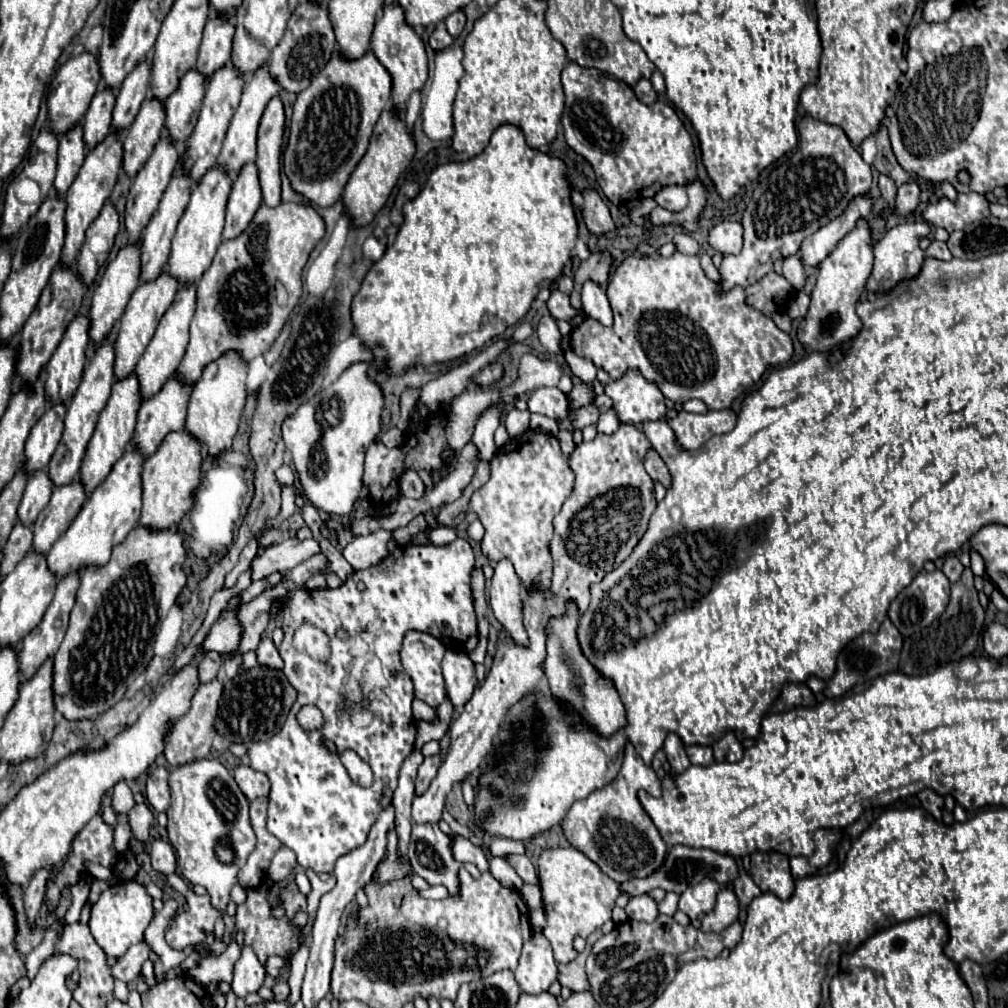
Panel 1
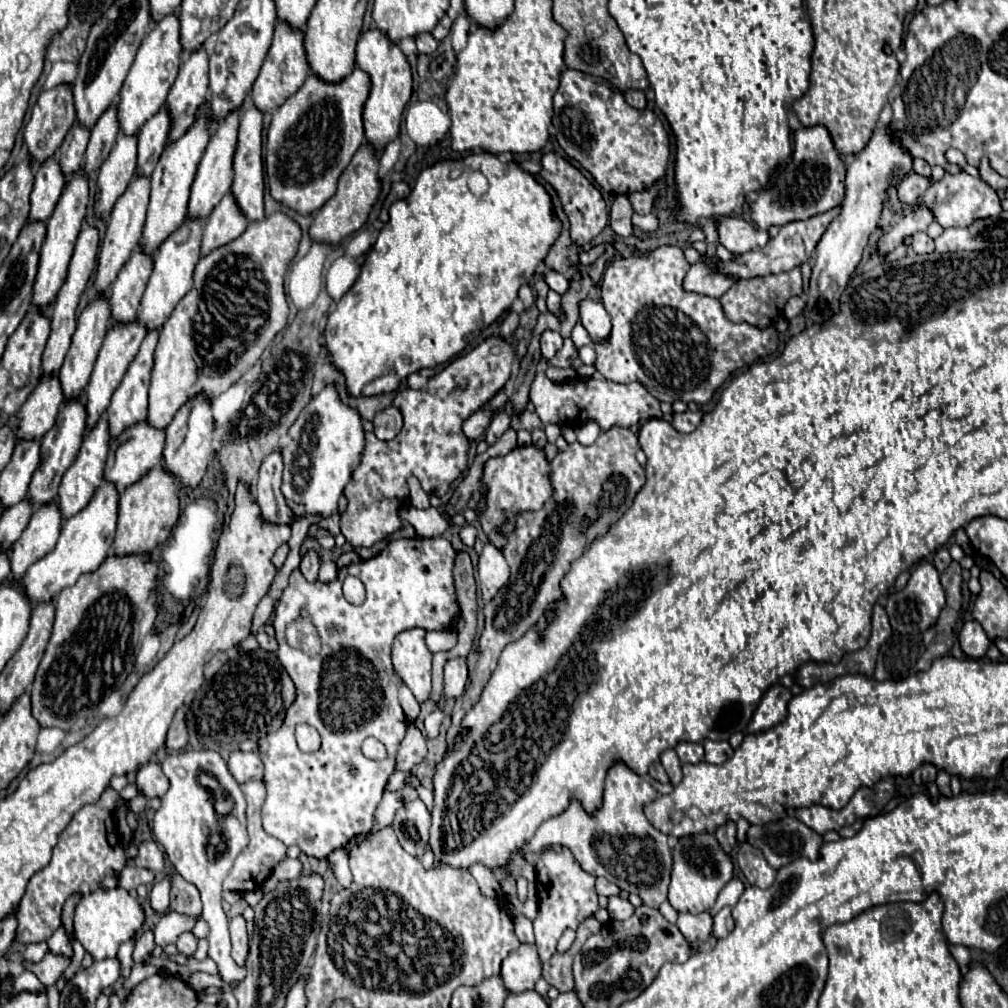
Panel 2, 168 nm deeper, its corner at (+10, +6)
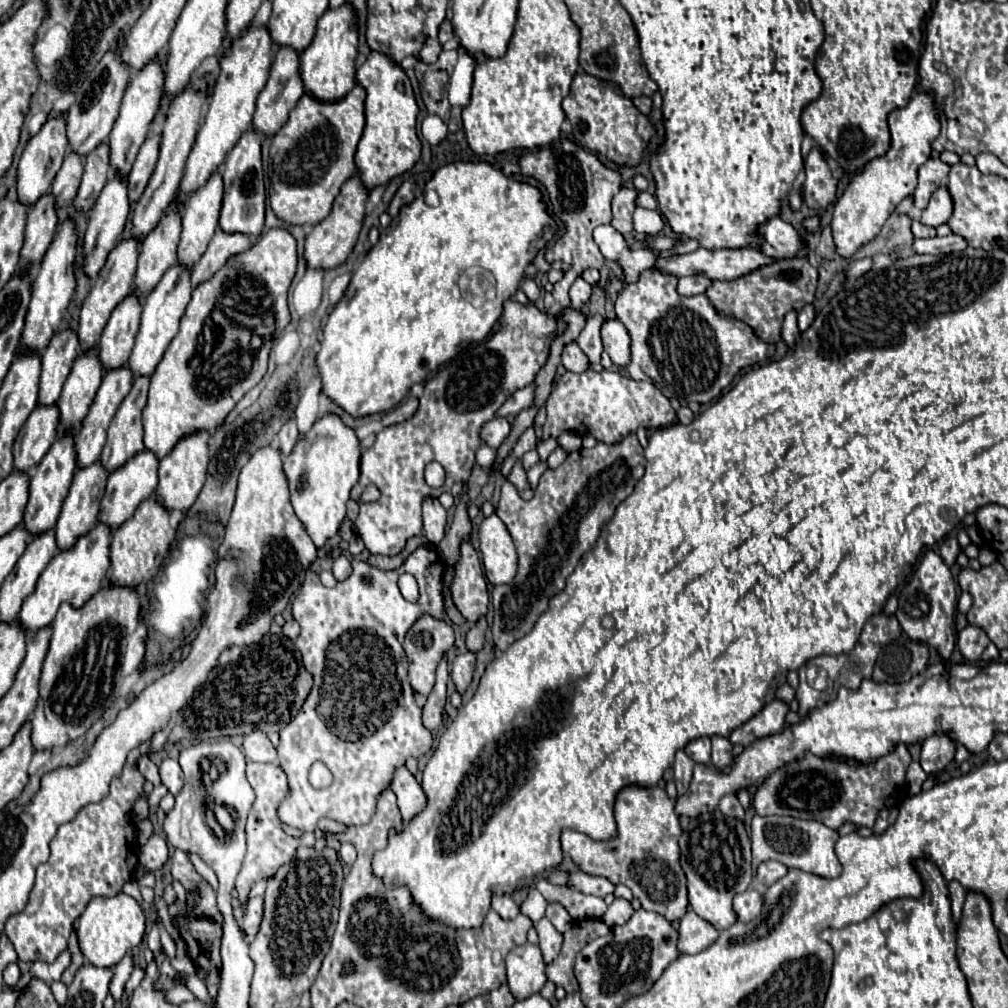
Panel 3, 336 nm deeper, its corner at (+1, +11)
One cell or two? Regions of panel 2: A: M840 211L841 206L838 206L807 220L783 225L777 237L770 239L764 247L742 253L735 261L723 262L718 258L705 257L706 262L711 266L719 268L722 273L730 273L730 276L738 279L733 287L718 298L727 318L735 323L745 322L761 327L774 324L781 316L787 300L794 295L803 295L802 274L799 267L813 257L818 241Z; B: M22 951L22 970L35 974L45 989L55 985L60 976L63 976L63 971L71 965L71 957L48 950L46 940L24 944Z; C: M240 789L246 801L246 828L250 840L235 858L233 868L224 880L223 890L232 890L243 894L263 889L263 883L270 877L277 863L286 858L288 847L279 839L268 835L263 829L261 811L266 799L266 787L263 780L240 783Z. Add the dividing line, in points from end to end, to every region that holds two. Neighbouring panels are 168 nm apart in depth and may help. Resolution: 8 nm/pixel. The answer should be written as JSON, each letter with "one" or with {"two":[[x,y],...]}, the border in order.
{"A":{"two":[[798,268],[795,266],[781,272],[750,276],[738,280]]},"B":{"two":[[48,950],[39,960],[24,960]]},"C":"one"}

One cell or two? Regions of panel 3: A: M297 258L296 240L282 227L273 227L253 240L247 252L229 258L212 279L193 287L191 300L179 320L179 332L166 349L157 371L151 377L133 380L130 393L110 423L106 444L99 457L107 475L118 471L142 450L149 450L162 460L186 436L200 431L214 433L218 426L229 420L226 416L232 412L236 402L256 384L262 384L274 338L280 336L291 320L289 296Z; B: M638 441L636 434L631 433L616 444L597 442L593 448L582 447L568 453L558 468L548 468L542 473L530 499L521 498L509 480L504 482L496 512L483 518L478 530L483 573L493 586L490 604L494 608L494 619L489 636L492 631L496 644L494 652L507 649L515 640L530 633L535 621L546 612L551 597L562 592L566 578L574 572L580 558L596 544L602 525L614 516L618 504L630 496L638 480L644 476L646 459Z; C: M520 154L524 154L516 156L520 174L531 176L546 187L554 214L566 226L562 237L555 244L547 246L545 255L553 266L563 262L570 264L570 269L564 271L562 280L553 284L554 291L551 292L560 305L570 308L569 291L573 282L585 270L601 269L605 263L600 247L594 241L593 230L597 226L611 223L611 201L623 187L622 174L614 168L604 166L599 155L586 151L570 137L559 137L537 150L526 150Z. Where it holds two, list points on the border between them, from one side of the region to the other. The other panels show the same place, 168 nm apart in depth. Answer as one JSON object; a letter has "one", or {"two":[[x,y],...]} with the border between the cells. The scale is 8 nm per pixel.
{"A":{"two":[[150,377],[146,389],[146,401],[141,412],[142,443],[145,449]]},"B":{"two":[[494,514],[511,535],[518,557],[515,576],[507,583],[496,584],[493,587]]},"C":"one"}

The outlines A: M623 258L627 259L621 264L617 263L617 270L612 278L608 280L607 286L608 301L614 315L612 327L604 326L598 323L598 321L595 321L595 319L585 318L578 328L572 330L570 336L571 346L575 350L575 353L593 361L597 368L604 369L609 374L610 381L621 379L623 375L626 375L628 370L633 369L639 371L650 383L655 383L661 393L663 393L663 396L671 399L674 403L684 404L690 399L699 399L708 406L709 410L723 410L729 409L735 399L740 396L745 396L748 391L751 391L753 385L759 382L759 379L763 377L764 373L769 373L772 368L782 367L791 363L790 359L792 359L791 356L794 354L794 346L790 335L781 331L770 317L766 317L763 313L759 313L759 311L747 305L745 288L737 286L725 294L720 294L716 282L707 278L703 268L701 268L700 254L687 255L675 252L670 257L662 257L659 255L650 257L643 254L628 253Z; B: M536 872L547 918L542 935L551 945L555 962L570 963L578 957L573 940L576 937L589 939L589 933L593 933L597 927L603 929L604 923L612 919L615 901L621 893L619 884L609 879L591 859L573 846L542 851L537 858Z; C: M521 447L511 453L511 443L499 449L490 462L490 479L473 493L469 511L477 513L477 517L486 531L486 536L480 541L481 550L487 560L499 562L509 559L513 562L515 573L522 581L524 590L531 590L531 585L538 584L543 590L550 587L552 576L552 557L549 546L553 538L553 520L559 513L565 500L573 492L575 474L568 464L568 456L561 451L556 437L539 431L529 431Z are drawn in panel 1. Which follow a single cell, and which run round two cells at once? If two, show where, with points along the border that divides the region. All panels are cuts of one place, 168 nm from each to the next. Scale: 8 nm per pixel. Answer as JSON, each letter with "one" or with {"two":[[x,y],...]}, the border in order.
{"A":"one","B":"one","C":"one"}

